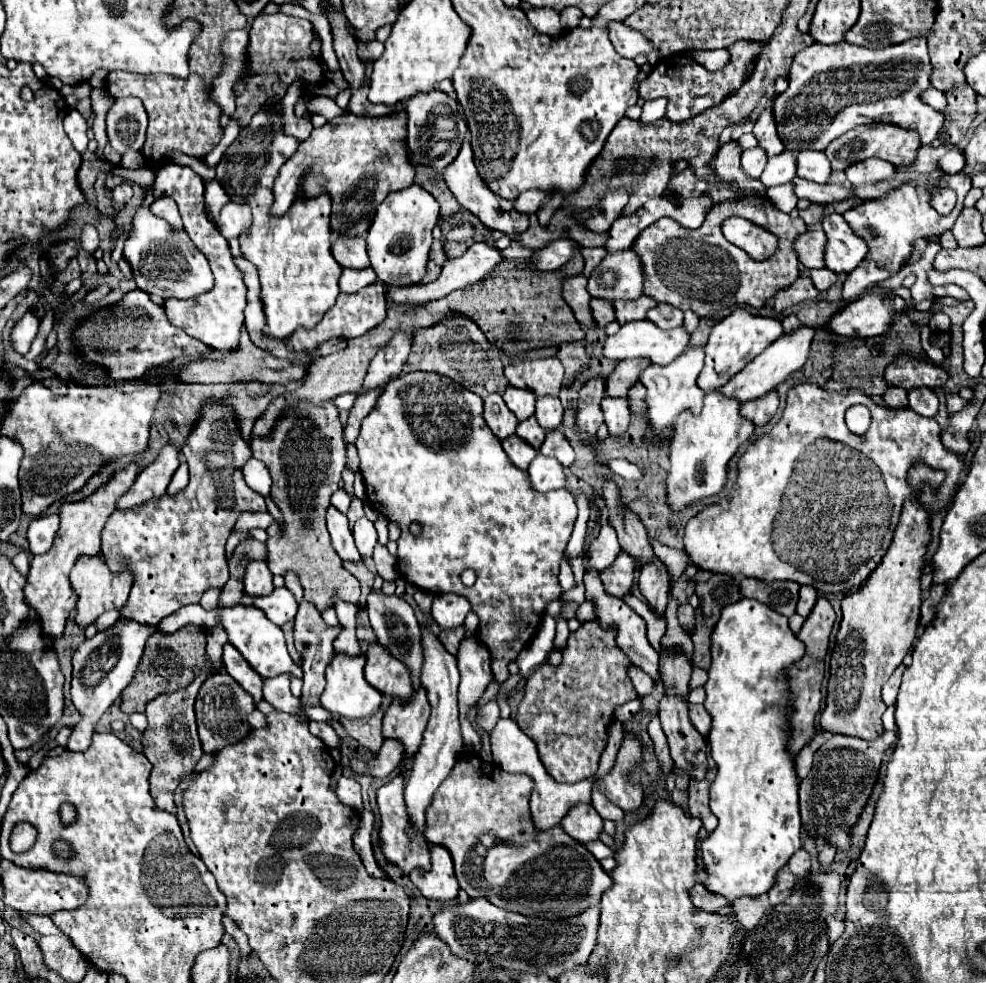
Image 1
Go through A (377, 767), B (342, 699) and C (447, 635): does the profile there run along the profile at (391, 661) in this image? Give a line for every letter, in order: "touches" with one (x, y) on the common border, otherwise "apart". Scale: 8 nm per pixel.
A: apart
B: touches (368, 681)
C: apart

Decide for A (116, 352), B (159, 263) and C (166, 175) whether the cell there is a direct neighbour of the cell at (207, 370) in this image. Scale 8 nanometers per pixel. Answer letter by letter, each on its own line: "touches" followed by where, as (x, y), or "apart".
A: touches (199, 358)
B: apart
C: touches (236, 349)

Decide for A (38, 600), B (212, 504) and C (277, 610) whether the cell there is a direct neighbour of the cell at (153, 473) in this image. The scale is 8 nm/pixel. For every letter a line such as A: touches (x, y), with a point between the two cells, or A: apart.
A: touches (128, 489)
B: touches (143, 504)
C: apart

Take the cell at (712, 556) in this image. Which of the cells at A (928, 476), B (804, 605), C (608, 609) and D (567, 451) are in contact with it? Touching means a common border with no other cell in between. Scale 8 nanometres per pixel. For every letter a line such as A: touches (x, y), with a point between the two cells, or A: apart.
A: touches (925, 483)
B: touches (812, 586)
C: apart
D: apart

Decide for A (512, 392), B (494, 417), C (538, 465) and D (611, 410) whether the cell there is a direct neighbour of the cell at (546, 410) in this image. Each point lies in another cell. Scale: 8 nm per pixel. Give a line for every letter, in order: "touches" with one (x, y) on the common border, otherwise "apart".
A: touches (535, 405)
B: apart
C: apart
D: apart

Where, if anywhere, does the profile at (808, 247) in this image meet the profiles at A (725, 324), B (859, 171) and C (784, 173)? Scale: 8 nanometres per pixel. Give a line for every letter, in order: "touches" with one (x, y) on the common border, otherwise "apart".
A: apart
B: apart
C: apart

